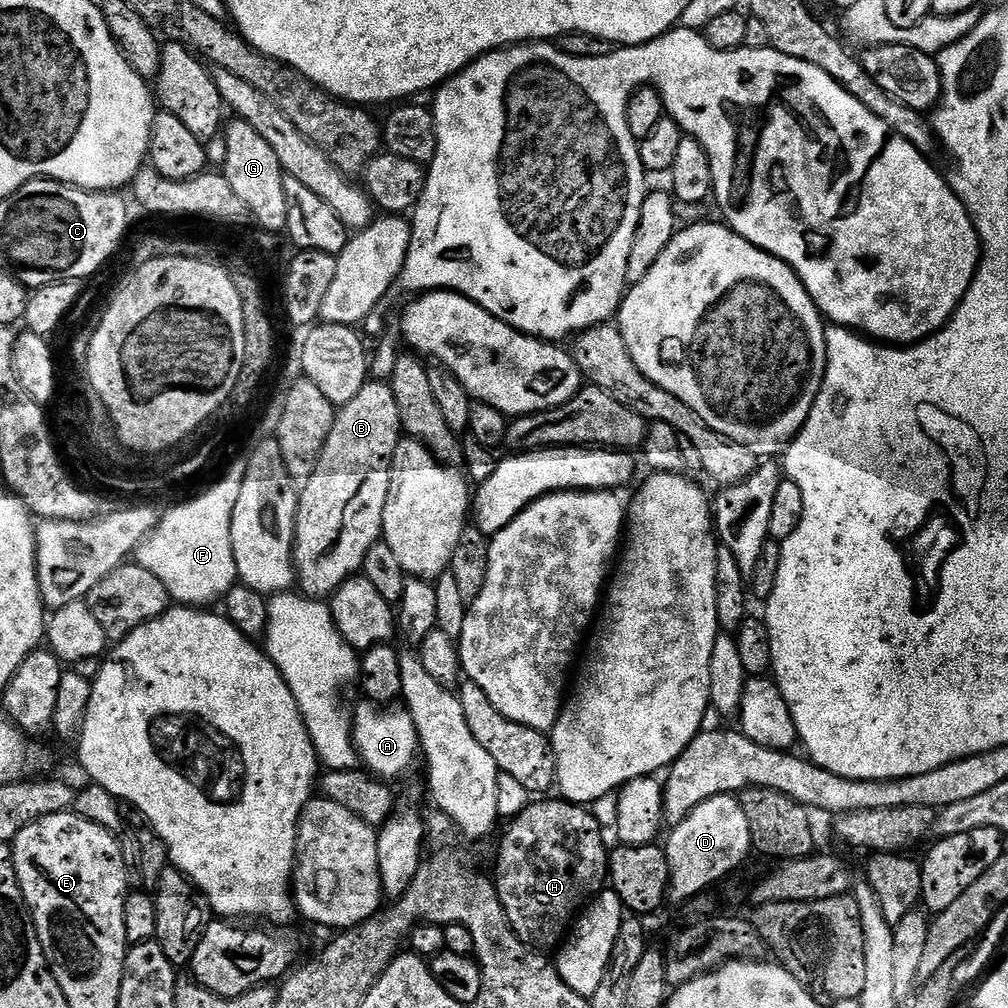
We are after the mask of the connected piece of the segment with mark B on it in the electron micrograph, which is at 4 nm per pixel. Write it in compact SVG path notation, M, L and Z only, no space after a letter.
M367 382L350 402L337 411L318 466L314 474L303 481L298 492L296 543L292 546L292 558L296 565L298 588L303 595L309 598L331 597L351 576L363 569L370 546L378 543L384 531L382 514L386 510L386 494L390 490L392 455L401 439L398 402L394 402L391 383Z

